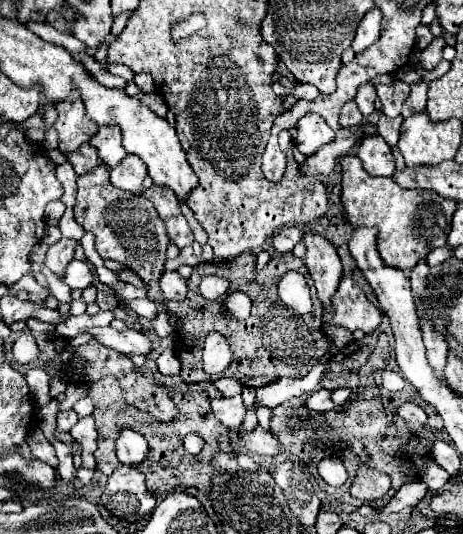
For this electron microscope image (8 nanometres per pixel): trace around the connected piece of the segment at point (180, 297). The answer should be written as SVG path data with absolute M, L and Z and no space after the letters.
M164 271L158 285L166 301L184 301L188 295L186 281L176 271Z

